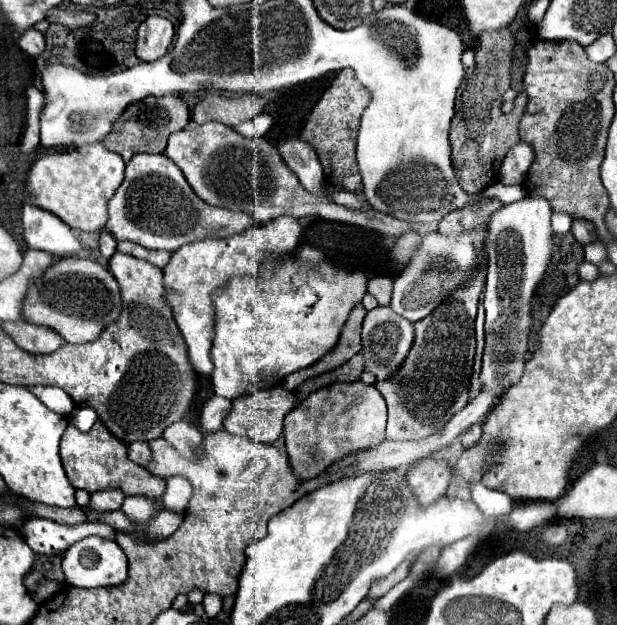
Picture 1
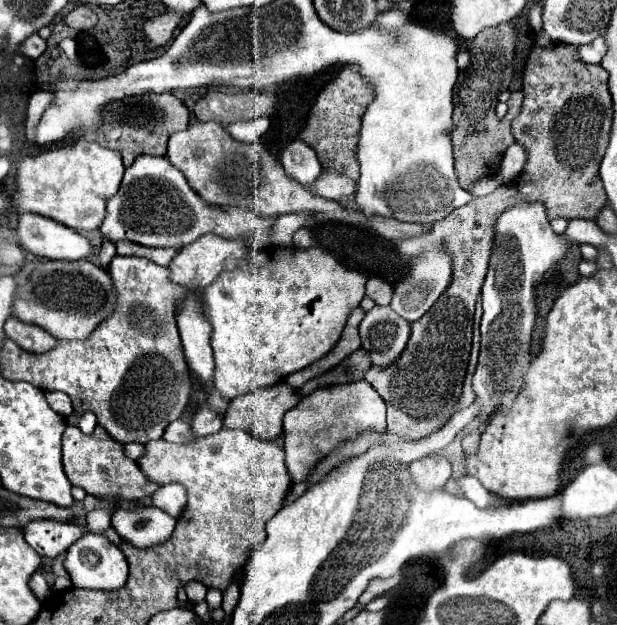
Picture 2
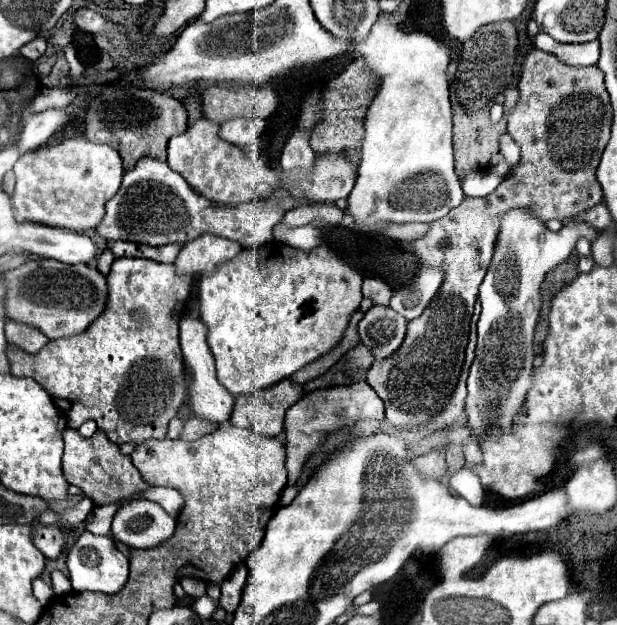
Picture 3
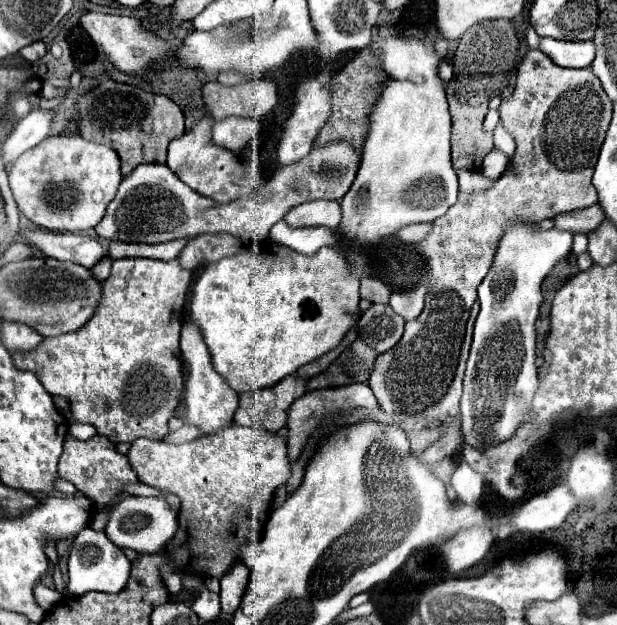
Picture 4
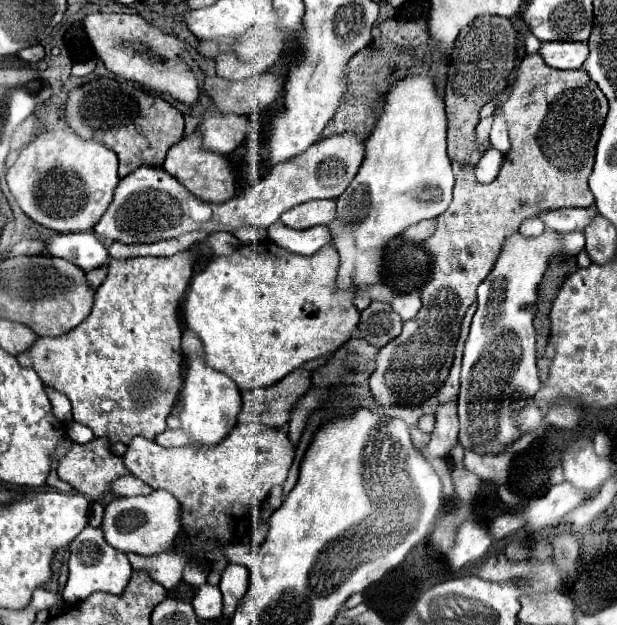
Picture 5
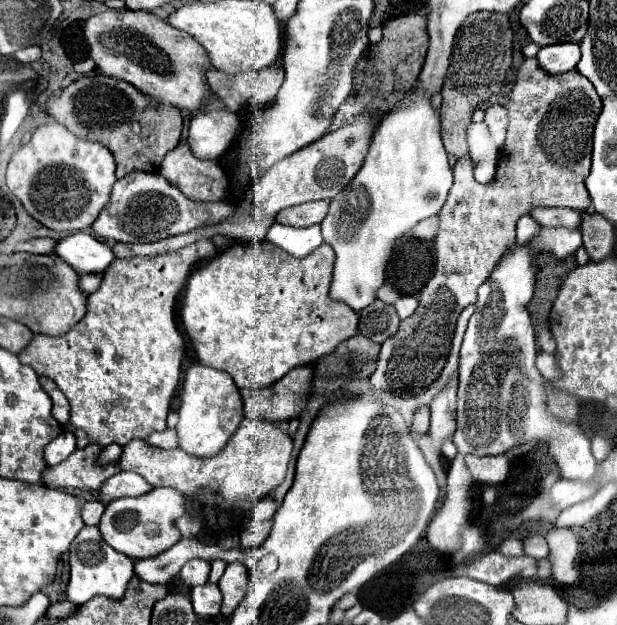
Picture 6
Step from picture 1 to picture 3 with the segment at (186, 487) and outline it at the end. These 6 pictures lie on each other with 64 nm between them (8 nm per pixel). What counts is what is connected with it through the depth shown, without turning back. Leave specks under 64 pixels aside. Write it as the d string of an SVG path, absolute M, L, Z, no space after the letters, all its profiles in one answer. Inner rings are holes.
M148 488L148 490L142 492L142 496L148 498L148 500L158 502L158 504L160 504L164 510L168 510L168 514L174 516L174 518L178 516L178 512L180 512L180 508L182 508L182 504L184 504L180 492L176 492L174 488Z

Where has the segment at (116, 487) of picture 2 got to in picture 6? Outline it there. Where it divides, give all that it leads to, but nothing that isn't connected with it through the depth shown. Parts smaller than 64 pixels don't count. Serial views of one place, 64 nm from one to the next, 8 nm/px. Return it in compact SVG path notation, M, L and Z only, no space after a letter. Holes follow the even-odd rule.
M90 444L86 448L76 448L64 462L56 466L48 466L42 474L42 482L52 488L78 488L84 492L94 492L100 484L120 472L118 464L98 466L96 456L100 454L100 446Z

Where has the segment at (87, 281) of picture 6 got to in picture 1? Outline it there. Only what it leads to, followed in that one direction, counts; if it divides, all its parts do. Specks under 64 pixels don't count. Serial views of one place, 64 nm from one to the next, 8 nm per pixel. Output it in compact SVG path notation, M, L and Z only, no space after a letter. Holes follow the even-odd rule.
M102 232L102 236L100 236L100 254L106 260L110 260L114 252L116 252L116 240L114 240L114 236L108 234L108 232Z

